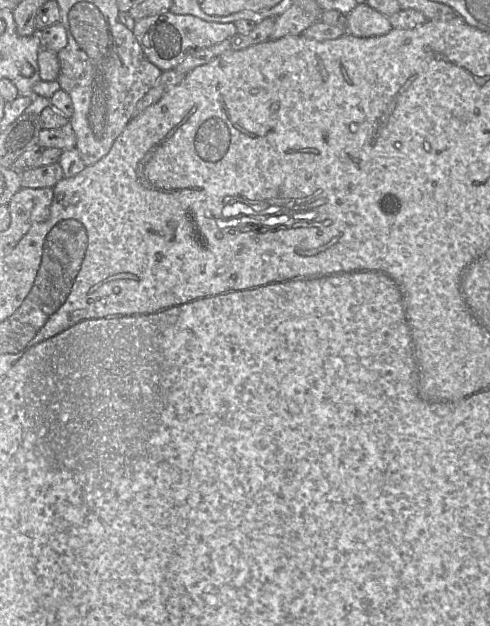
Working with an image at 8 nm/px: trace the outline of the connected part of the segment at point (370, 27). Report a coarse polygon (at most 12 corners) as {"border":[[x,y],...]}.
{"border":[[358,3],[347,19],[356,37],[385,35],[388,17]]}

